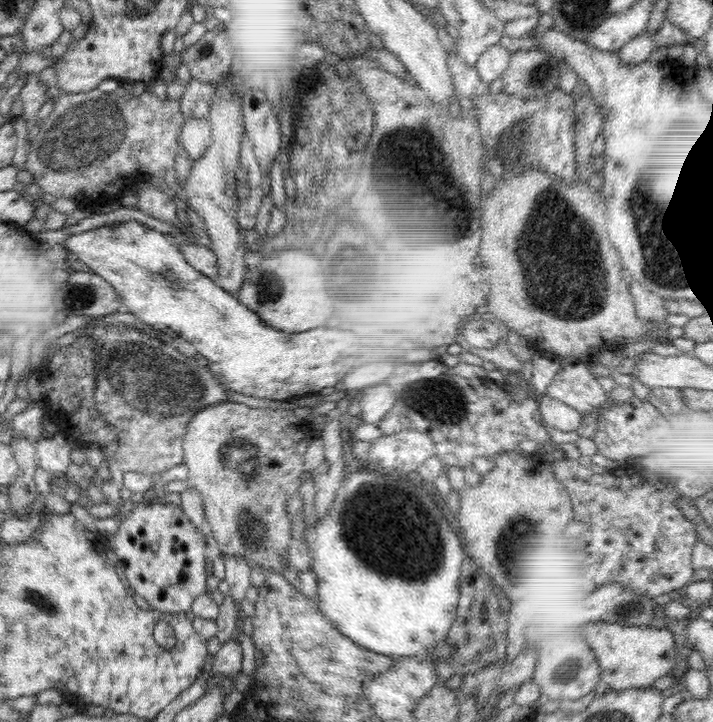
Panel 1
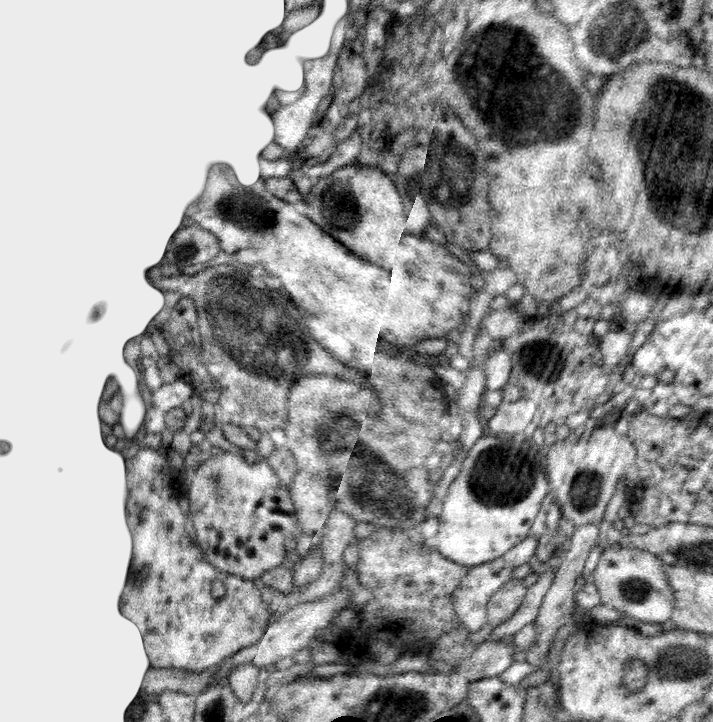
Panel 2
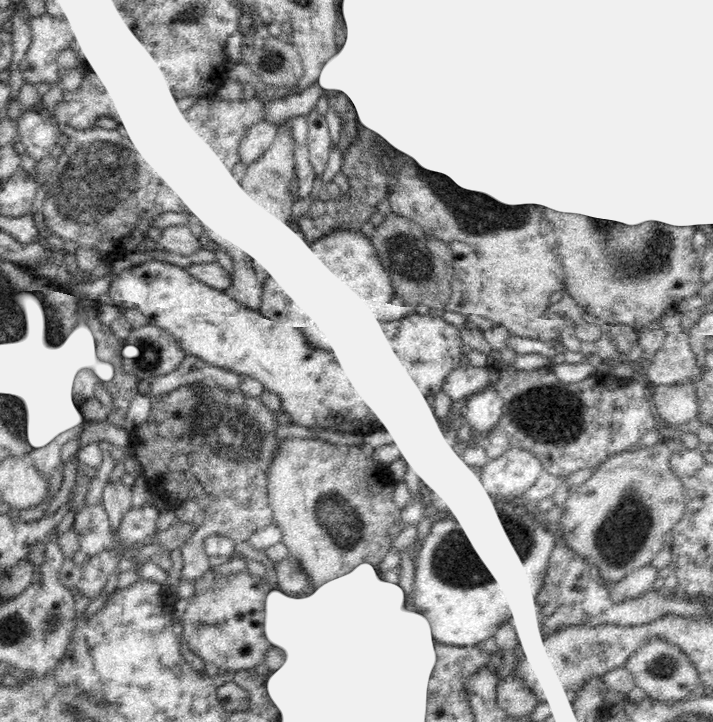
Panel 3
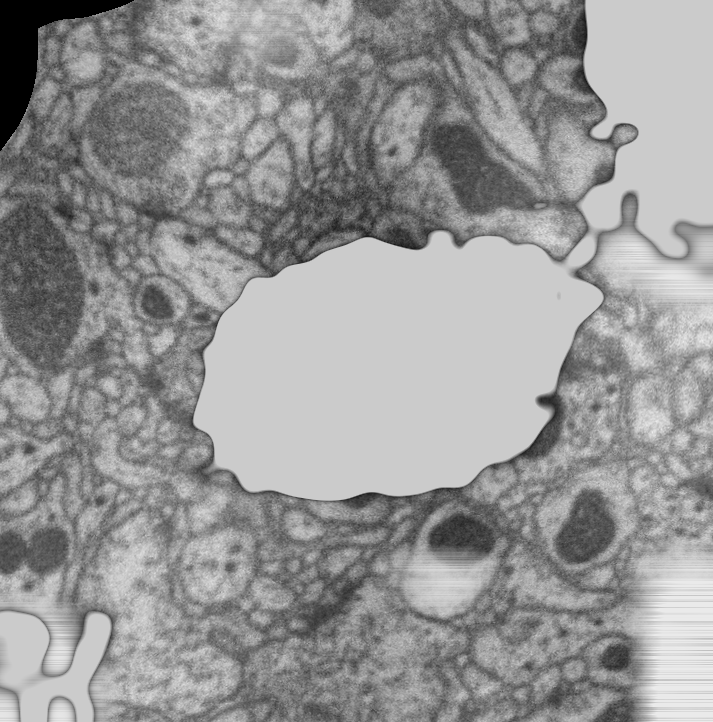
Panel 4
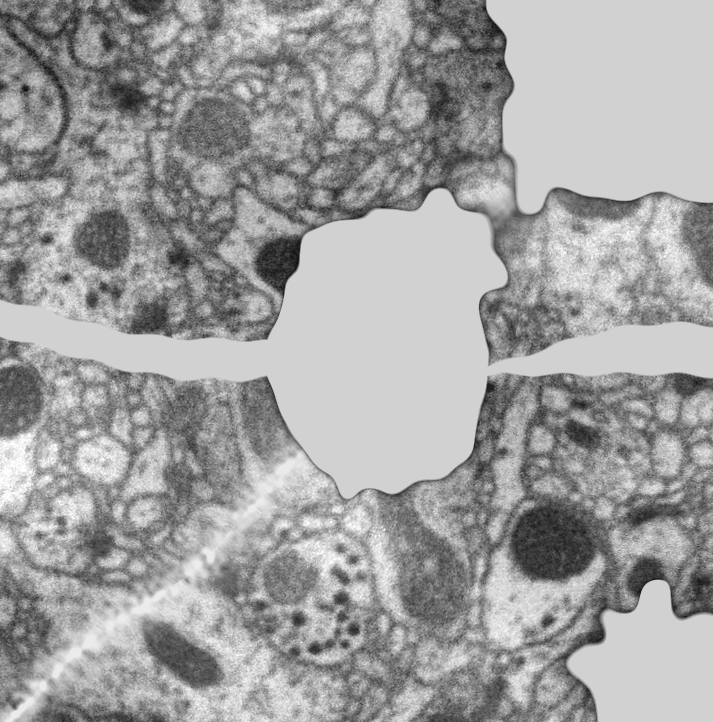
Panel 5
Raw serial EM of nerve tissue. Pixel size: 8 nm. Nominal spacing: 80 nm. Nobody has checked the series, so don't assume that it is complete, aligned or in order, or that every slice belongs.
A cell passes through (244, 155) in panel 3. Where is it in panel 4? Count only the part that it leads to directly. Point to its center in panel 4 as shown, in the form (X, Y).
(263, 132)

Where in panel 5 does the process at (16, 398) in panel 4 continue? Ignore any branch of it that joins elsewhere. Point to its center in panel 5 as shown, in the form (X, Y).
(104, 461)

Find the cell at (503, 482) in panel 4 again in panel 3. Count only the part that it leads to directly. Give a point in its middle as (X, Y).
(508, 477)

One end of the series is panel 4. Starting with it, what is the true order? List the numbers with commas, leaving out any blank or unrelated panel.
4, 3, 1, 2, 5

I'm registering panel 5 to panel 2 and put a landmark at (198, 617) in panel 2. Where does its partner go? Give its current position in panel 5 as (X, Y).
(269, 699)

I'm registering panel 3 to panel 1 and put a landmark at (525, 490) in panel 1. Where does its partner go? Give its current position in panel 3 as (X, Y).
(635, 487)

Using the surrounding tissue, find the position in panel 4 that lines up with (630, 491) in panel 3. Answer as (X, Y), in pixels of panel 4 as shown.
(588, 504)

